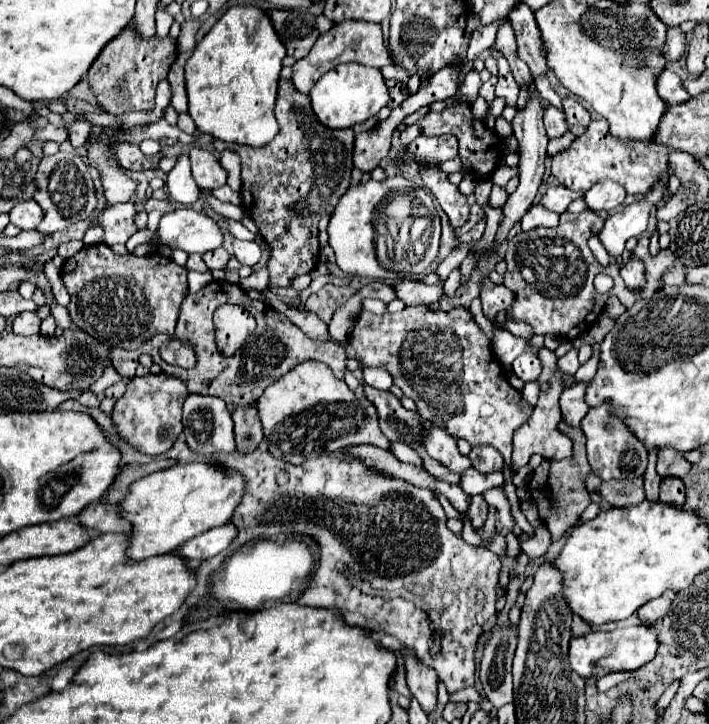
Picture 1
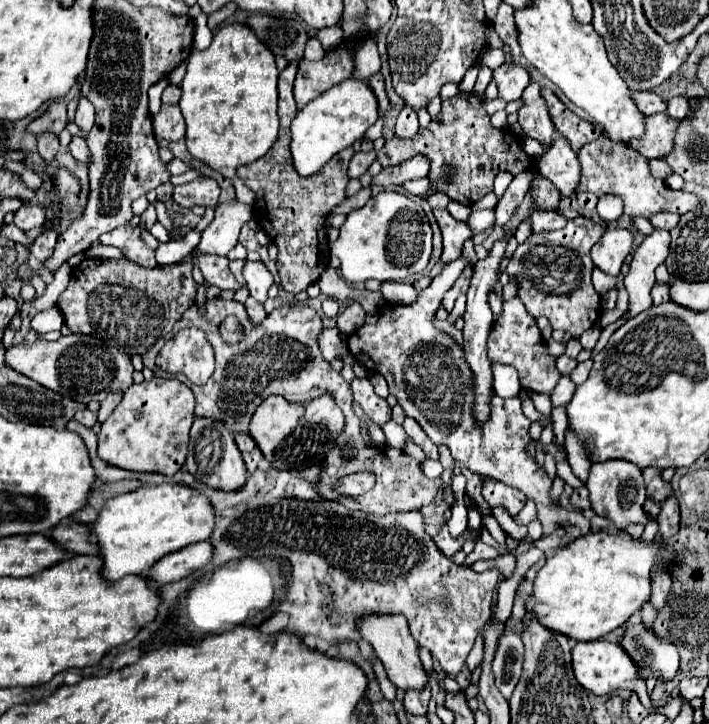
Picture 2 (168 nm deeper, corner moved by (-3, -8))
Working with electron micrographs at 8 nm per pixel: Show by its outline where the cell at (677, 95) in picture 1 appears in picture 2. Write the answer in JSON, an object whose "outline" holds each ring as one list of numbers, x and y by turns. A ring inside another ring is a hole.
{"outline":[[636,91,634,99,636,99,636,103,644,115,662,113,668,109,668,103,660,95,656,95,654,91]]}

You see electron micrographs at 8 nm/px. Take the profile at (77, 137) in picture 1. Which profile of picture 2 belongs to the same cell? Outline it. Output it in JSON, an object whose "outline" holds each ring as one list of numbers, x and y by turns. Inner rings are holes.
{"outline":[[82,97,82,99,80,99,74,121,76,121,78,129,80,129,84,135,88,135,88,133,90,133,90,129,92,129,92,125,94,125,94,107,90,105,90,101,88,101,86,97]]}

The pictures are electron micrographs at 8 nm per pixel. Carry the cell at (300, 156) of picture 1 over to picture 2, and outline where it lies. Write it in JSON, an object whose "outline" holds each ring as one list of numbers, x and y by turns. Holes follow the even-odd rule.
{"outline":[[290,63,278,79,278,117,280,117,280,135,272,149,254,163,238,167,238,177,250,187,256,195,252,211,260,229,272,239,278,247,278,275,284,291,296,295,308,285,318,281,324,267,328,267,328,239,326,239,326,217,336,205,346,201,348,185,348,163,354,155,354,147,346,147,330,159,316,175,300,177,292,165,290,157,290,123,298,113,294,101,293,87,298,63]]}

